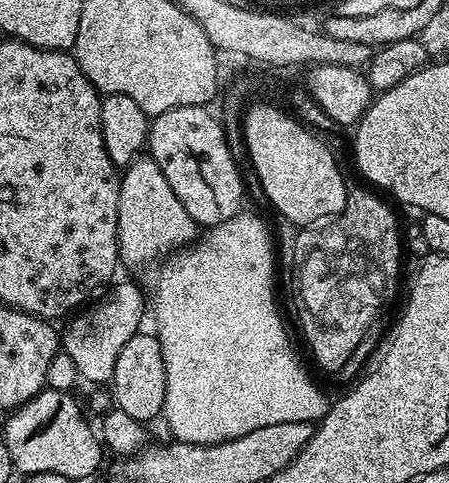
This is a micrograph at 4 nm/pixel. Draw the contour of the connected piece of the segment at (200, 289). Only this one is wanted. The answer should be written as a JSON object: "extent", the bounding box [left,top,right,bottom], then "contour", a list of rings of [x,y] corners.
{"extent":[151,210,330,444],"contour":[[[242,210],[227,222],[212,225],[209,232],[184,250],[178,250],[160,265],[161,273],[157,276],[157,289],[151,298],[151,316],[157,319],[155,335],[163,350],[163,362],[167,370],[167,394],[163,420],[169,423],[169,432],[174,441],[182,444],[218,444],[239,438],[243,434],[251,434],[251,430],[259,430],[263,426],[275,426],[279,422],[319,422],[329,413],[330,397],[325,397],[317,389],[317,384],[305,373],[303,365],[297,361],[293,348],[289,345],[289,336],[285,333],[285,324],[281,321],[281,312],[277,309],[277,296],[273,293],[273,266],[275,270],[275,240],[271,228],[248,210]]]}

